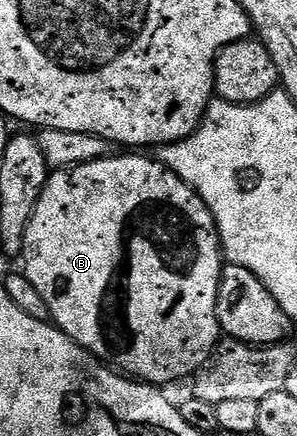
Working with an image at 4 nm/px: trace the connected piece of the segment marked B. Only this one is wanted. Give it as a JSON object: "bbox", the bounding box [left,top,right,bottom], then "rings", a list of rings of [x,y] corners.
{"bbox":[20,154,224,386],"rings":[[[111,154],[100,160],[93,160],[87,164],[79,164],[70,170],[54,170],[46,177],[46,185],[40,194],[40,202],[36,202],[36,210],[32,214],[32,222],[28,222],[28,234],[24,238],[24,250],[20,257],[21,263],[26,263],[24,275],[36,291],[48,302],[50,320],[65,336],[71,336],[85,352],[102,361],[103,364],[125,374],[135,380],[141,380],[155,386],[167,386],[177,380],[193,377],[200,366],[213,354],[220,340],[216,302],[218,301],[218,287],[224,267],[224,253],[222,244],[218,240],[218,230],[214,227],[214,219],[208,206],[172,170],[168,170],[153,155],[130,154],[134,156],[117,156]]]}

